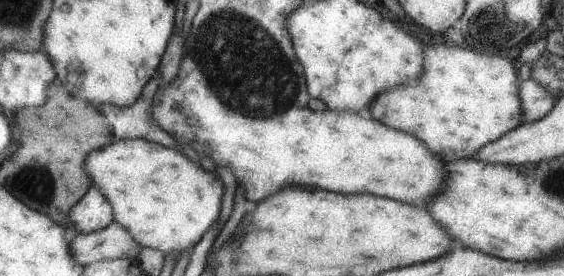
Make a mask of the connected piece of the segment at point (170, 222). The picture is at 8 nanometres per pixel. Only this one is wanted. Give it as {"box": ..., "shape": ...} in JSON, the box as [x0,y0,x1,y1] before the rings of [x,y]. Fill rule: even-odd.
{"box":[83,138,221,252],"shape":[[[143,138],[113,141],[107,147],[91,150],[85,154],[83,171],[93,186],[101,192],[111,206],[113,222],[120,225],[136,241],[139,247],[148,247],[165,252],[179,252],[193,247],[219,215],[221,183],[214,174],[191,163],[187,157],[173,149]]]}

